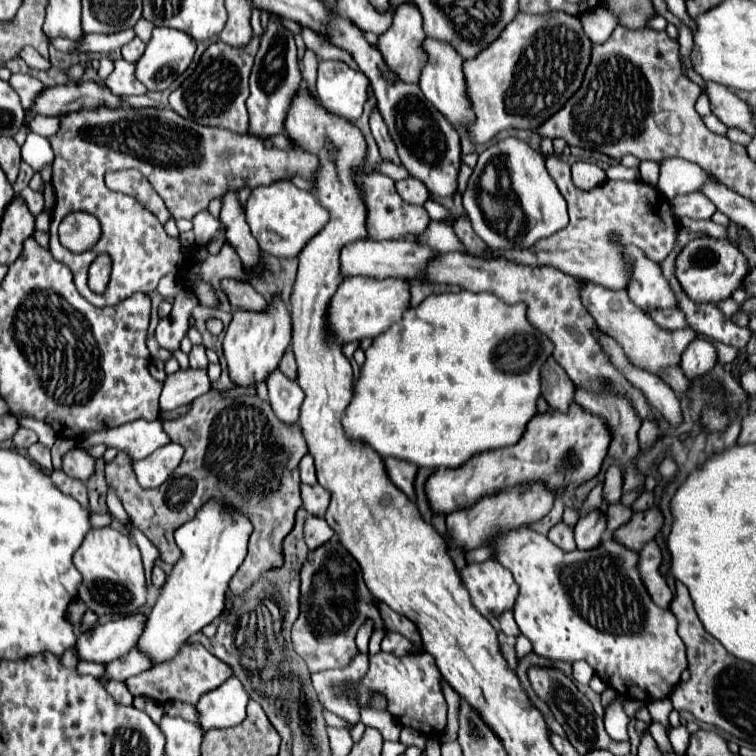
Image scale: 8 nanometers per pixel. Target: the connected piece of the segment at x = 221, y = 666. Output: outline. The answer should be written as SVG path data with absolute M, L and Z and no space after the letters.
M192 643L192 645L184 645L182 651L178 651L178 655L170 659L170 663L158 663L150 671L130 677L126 683L134 697L142 695L142 697L154 699L156 703L182 701L182 703L194 705L204 693L220 687L230 677L232 677L232 671L226 663L222 663L220 659L214 659L214 655L208 649L204 649L200 643Z

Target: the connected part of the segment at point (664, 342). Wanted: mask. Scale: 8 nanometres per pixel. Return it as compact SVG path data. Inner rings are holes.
M580 281L580 287L582 287L582 305L594 317L594 321L598 323L598 329L614 337L622 345L622 349L626 351L626 355L632 359L634 365L644 367L646 371L652 371L654 375L658 375L662 367L678 365L680 355L686 349L686 345L692 339L696 339L696 333L690 329L666 331L658 327L658 323L650 317L650 313L646 313L644 309L636 307L630 301L626 291L606 291L606 287L598 287L586 281Z

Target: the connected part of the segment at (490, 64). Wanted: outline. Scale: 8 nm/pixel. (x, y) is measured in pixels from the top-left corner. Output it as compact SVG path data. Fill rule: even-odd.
M562 11L546 15L518 13L514 21L510 21L506 31L502 31L502 35L490 47L486 47L476 59L464 63L468 95L476 111L476 123L466 127L468 135L476 143L488 143L496 137L496 133L506 129L536 129L556 111L560 111L564 103L580 89L584 71L590 65L590 55L592 41L588 43L588 37L584 35L578 17L566 15Z

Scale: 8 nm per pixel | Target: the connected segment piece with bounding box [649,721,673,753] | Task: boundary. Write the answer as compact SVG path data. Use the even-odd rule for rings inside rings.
M652 721L649 730L663 753L671 753L673 751L666 729L662 724Z

